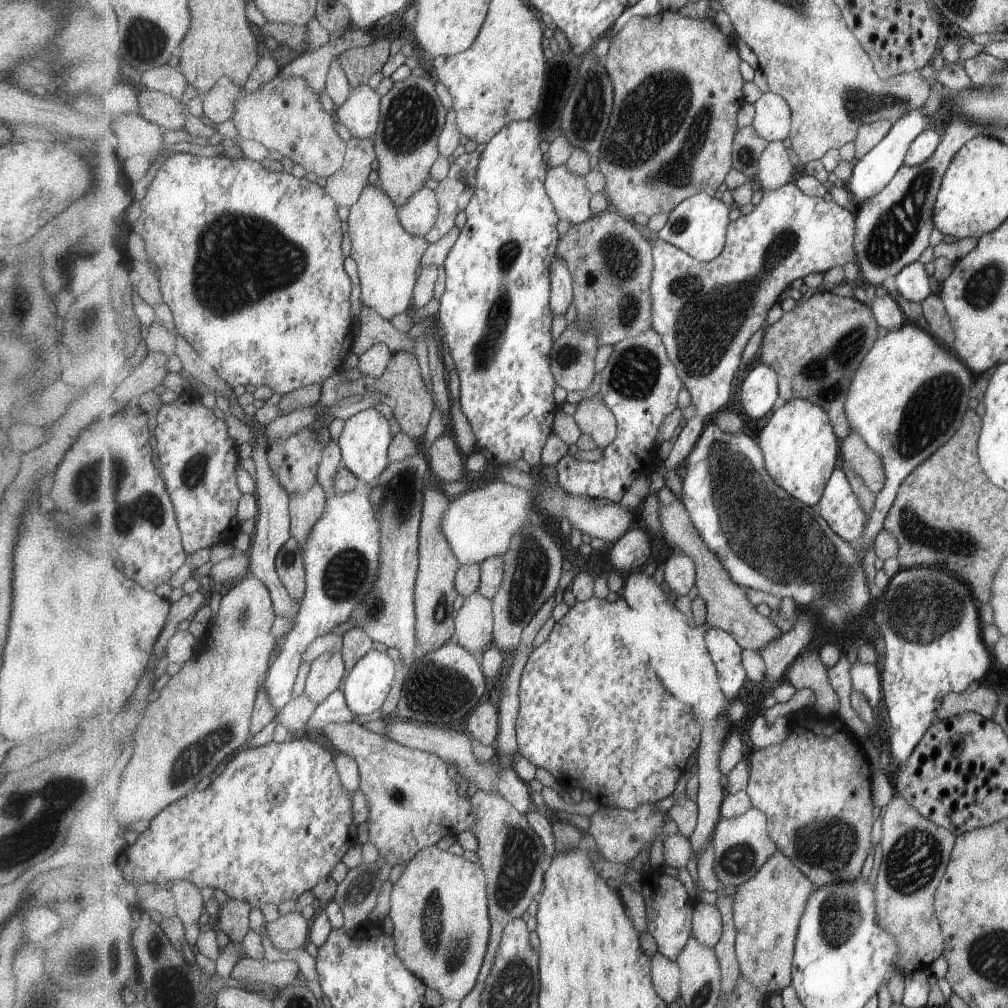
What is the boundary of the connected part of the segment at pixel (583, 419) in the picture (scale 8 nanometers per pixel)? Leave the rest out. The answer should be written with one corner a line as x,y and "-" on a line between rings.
601,394
583,399
577,405
573,417
581,432
589,434
601,450
611,446
617,439
617,418
611,408
603,402

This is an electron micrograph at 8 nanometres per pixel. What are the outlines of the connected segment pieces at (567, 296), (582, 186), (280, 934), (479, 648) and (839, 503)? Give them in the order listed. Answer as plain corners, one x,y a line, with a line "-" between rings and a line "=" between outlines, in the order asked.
556,258
551,269
551,310
553,316
564,316
574,302
573,276
563,258
=
567,166
549,168
545,190
560,220
577,225
593,217
591,205
594,194
589,190
585,177
573,174
=
299,908
267,924
267,935
278,950
289,952
293,948
304,948
309,934
309,922
=
471,594
456,613
457,644
479,656
494,645
493,599
483,594
=
842,465
838,466
829,478
823,498
818,503
821,516
833,528
836,534
847,542
855,542
864,534
865,526
870,522
863,506
859,504
857,494

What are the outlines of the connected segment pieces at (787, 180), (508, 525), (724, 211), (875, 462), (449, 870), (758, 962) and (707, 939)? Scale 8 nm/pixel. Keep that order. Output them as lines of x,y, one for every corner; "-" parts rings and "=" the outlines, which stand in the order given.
769,141
769,146
759,158
759,174
756,177
762,188
775,190
790,184
795,171
795,164
791,162
785,142
=
496,479
487,486
451,499
449,510
441,518
441,530
461,565
481,564
489,558
503,557
503,554
509,552
513,536
525,524
530,524
531,511
537,512
534,507
535,498
529,490
=
703,192
695,194
681,202
677,209
670,213
670,218
665,228
658,235
658,240
681,248
687,255
703,261
712,262
717,256
721,255
725,248
725,240
727,240
727,228
729,228
729,212
733,207
727,206
723,200
=
853,432
841,442
841,463
849,462
873,494
885,488
885,470
881,456
867,446
861,434
=
429,846
424,850
421,850
420,854
417,854
407,866
399,879
392,885
392,890
390,893
390,911
388,913
393,925
393,938
395,938
395,948
397,948
397,954
401,958
401,962
405,964
405,968
409,972
413,972
417,978
421,978
425,982
425,986
437,991
443,1000
456,1000
460,1003
463,1001
463,998
475,988
478,984
477,978
481,973
481,968
483,968
485,963
485,958
488,954
488,947
490,942
490,937
492,934
492,918
490,917
490,908
488,902
488,882
485,876
483,868
478,863
470,862
462,856
455,856
447,850
443,851
439,846
=
781,848
747,882
739,884
733,900
733,920
737,928
735,952
741,975
747,976
766,996
781,993
793,981
796,940
815,886
=
695,900
692,935
701,942
701,946
715,946
723,935
723,914
716,905

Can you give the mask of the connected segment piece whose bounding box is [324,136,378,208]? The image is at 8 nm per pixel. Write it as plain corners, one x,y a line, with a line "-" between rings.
351,136
347,144
347,153
345,156
345,163
341,170
337,170
336,174
329,176
326,179
326,186
324,187
329,196
337,202
339,206
353,207
360,199
361,194
367,187
371,171
375,170
378,157
373,138
363,139

